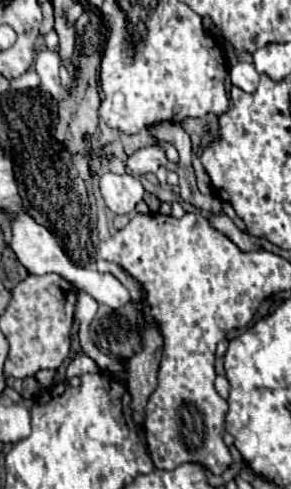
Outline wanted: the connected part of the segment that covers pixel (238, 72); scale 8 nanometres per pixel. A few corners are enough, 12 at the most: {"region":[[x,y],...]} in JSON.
{"region":[[237,63],[229,69],[235,87],[253,93],[259,73],[253,63]]}

